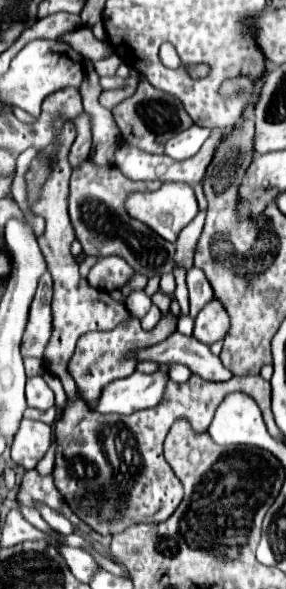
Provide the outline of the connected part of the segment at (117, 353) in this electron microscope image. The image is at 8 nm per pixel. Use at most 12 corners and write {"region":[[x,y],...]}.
{"region":[[138,317],[84,335],[68,371],[96,407],[100,389],[132,375],[132,353],[164,341],[176,317],[152,331]]}

